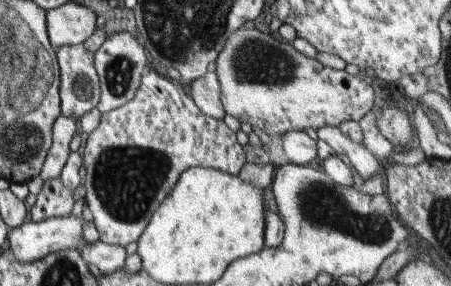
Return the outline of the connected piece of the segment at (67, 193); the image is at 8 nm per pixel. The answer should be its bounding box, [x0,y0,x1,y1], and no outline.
[28,177,75,222]

